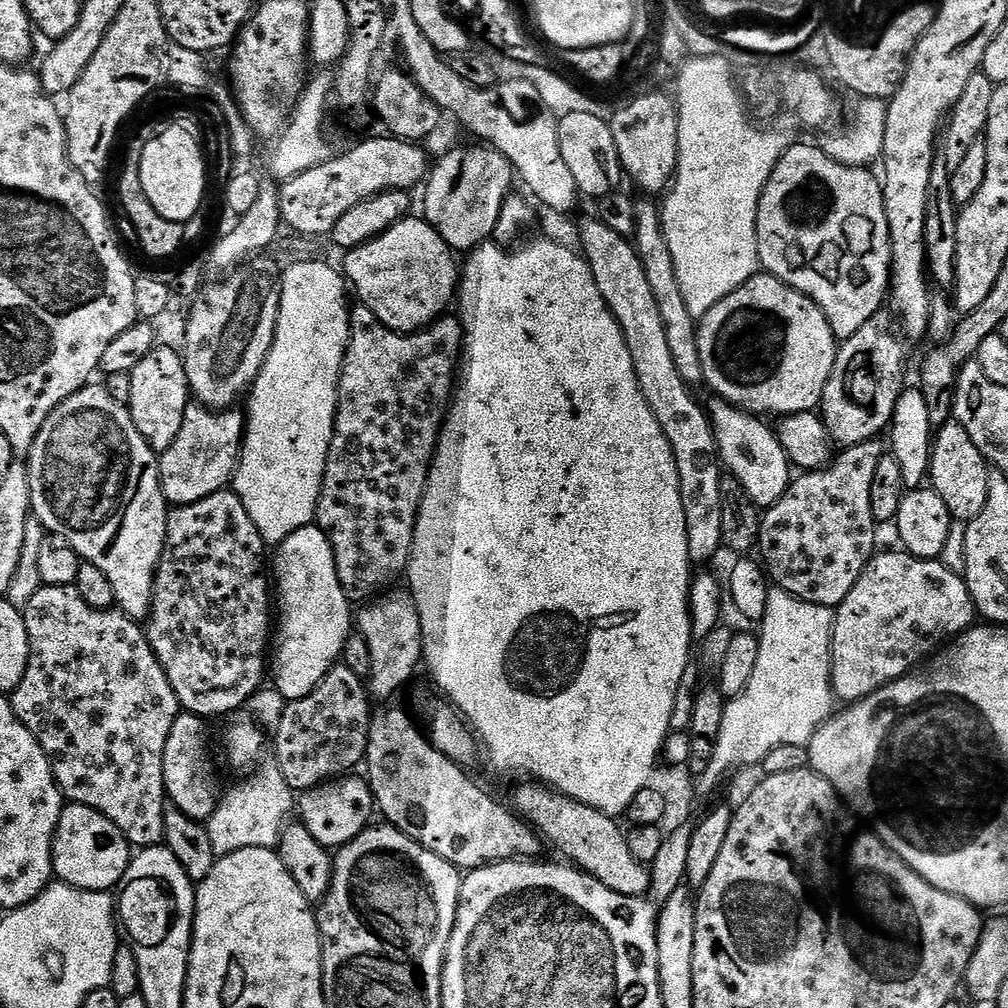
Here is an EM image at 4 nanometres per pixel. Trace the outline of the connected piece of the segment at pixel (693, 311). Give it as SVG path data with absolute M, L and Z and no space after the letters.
M693 56L685 59L680 64L676 73L676 92L674 99L676 101L676 113L678 114L678 162L676 163L676 174L672 178L670 191L662 200L662 224L666 229L670 254L673 256L674 270L677 272L678 286L681 287L682 298L685 299L686 306L692 317L699 318L704 316L722 298L726 298L734 290L741 288L750 277L757 275L761 271L760 255L758 254L758 242L756 241L756 219L758 218L758 206L760 205L760 196L764 192L766 182L770 174L776 168L776 163L784 155L789 147L790 140L784 136L779 136L776 132L759 132L754 125L748 124L744 117L746 113L746 104L738 91L738 84L732 81L732 68L728 65L728 56L698 57Z

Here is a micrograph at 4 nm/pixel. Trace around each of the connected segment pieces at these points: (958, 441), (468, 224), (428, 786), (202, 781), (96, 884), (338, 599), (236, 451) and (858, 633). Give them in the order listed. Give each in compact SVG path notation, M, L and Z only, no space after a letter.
M949 422L939 425L931 441L930 488L941 496L953 521L973 520L986 506L989 461L974 446L970 434L961 424Z
M476 147L480 148L456 148L446 153L437 164L435 161L423 185L423 219L449 248L460 254L467 254L493 239L504 201L513 191L514 173L510 161L495 148Z
M392 707L373 711L368 731L366 779L372 787L372 796L376 800L379 815L384 815L388 819L385 821L391 827L461 870L481 868L487 864L496 864L500 860L539 857L541 837L525 824L511 807L503 808L490 793L483 792L464 773L467 771L461 765L446 758L446 754L434 747L427 735L421 729L420 732L416 729L415 719L412 721L402 709Z
M181 714L170 730L170 738L166 738L164 755L164 791L171 807L201 822L211 818L222 797L216 768L212 765L212 752L208 749L208 728L204 724L207 723L199 716Z
M65 803L56 837L52 840L52 870L59 883L87 892L108 892L124 879L133 856L133 849L122 830L118 830L110 818L85 804Z
M315 523L302 530L294 530L275 549L276 580L274 576L274 608L278 613L278 623L274 628L274 647L270 652L270 680L274 688L284 696L285 701L309 696L322 682L322 678L344 655L344 647L354 632L354 612L350 602L338 582L338 570L334 562L334 550L326 534Z
M189 403L186 414L182 418L182 430L178 430L178 438L174 438L165 452L159 453L160 489L169 505L193 504L215 492L225 491L236 475L236 465L240 463L240 446L244 443L246 416L243 411L213 410L202 404Z
M897 551L898 552L884 552L882 554L880 552L879 554L873 555L862 570L861 576L854 584L853 589L846 595L845 600L839 604L839 607L835 609L834 619L832 621L832 694L837 701L855 702L864 700L880 688L885 688L886 685L893 684L895 680L901 680L903 676L908 675L908 673L913 671L917 666L923 665L941 645L959 636L960 633L968 631L969 628L977 623L978 613L963 575L955 573L952 569L948 569L940 558L923 560L922 558L912 556L908 551Z

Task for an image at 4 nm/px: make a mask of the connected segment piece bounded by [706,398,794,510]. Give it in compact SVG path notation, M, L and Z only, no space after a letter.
M719 398L707 402L706 411L708 421L712 424L720 462L727 475L736 479L737 485L757 509L772 508L783 498L794 479L794 465L788 459L786 450L782 450L782 442L778 442L773 425L763 424L759 415L743 412L741 408L735 408Z

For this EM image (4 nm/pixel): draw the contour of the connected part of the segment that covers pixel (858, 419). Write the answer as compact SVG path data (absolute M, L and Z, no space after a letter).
M878 311L872 315L870 322L866 322L866 326L861 326L837 347L834 370L830 370L818 412L833 445L841 449L877 439L881 435L879 432L883 433L892 423L896 401L906 389L905 341L892 333L892 320L894 324L891 311Z

